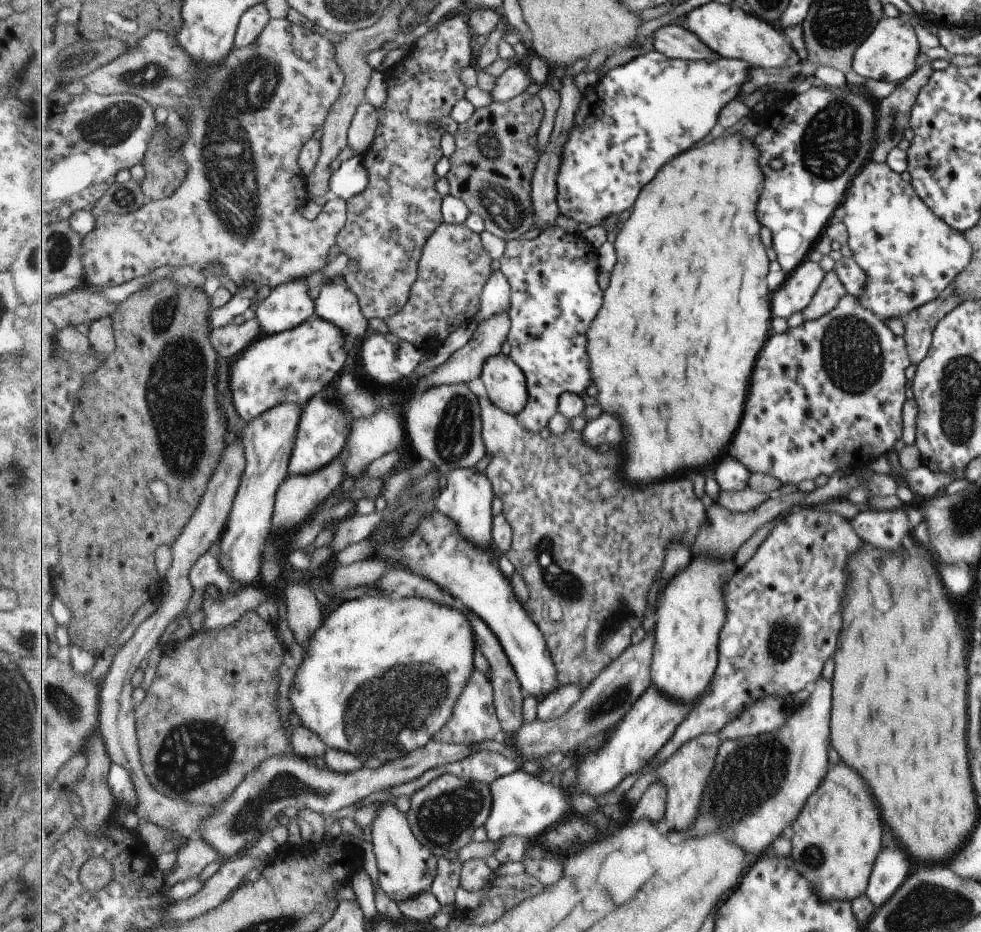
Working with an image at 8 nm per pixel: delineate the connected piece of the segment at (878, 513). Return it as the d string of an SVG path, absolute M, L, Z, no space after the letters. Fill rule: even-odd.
M861 510L851 518L851 522L855 522L855 530L859 530L863 542L883 550L897 550L909 530L909 520L903 510Z

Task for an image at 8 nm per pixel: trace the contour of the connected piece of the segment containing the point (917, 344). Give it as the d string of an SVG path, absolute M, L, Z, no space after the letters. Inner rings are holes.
M953 295L947 296L947 298L934 299L919 306L919 308L915 308L915 310L911 310L902 319L905 330L902 338L909 364L917 365L927 356L933 328L945 314L962 303L963 298Z

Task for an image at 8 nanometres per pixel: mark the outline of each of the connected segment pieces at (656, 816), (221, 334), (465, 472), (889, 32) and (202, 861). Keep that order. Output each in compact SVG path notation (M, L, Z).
M655 781L645 790L640 802L631 811L631 819L647 818L651 822L659 822L662 825L666 807L666 786L660 781Z
M255 317L240 326L229 324L223 328L215 328L211 332L211 342L218 356L231 358L245 352L257 338L262 336L261 324Z
M457 468L447 473L445 485L434 495L435 505L439 512L443 512L447 518L451 518L459 534L475 546L483 550L494 549L493 536L493 500L495 500L494 487L491 480L484 472L475 468Z
M882 17L867 39L855 50L850 70L863 79L897 82L914 72L918 48L919 40L909 22L904 22L898 17Z
M192 838L188 844L180 847L176 862L164 876L164 885L162 889L169 891L171 886L175 886L181 881L198 877L205 866L211 862L217 862L219 855L203 838Z

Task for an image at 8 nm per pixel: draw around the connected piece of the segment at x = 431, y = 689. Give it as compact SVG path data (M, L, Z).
M378 593L376 596L365 594L355 600L347 600L337 606L328 614L317 630L317 634L311 638L311 644L304 648L304 657L299 664L288 690L288 699L291 710L299 716L301 725L307 726L319 738L327 744L328 748L343 750L353 756L357 756L364 764L372 761L382 761L384 764L403 758L415 750L423 749L447 722L450 722L454 714L455 704L459 701L459 694L467 689L475 671L475 632L471 626L471 620L458 608L451 608L445 604L431 602L425 598L391 598L386 593Z

